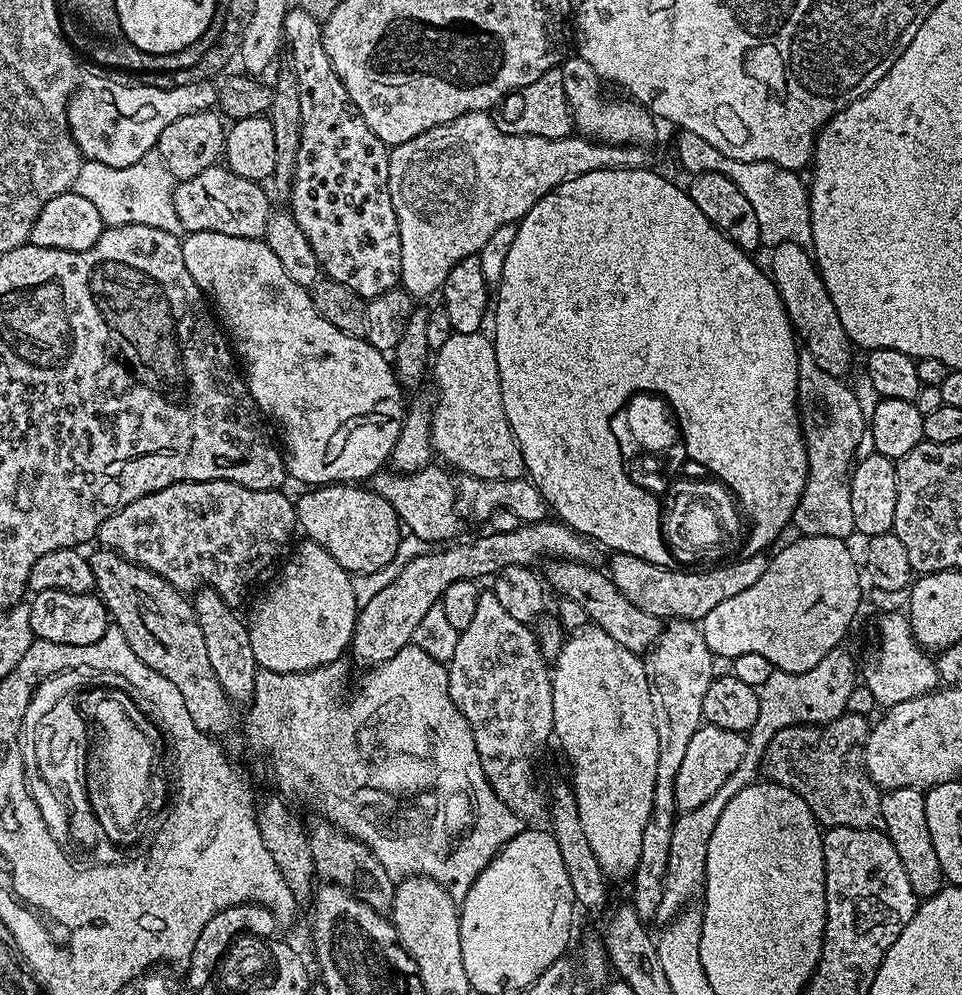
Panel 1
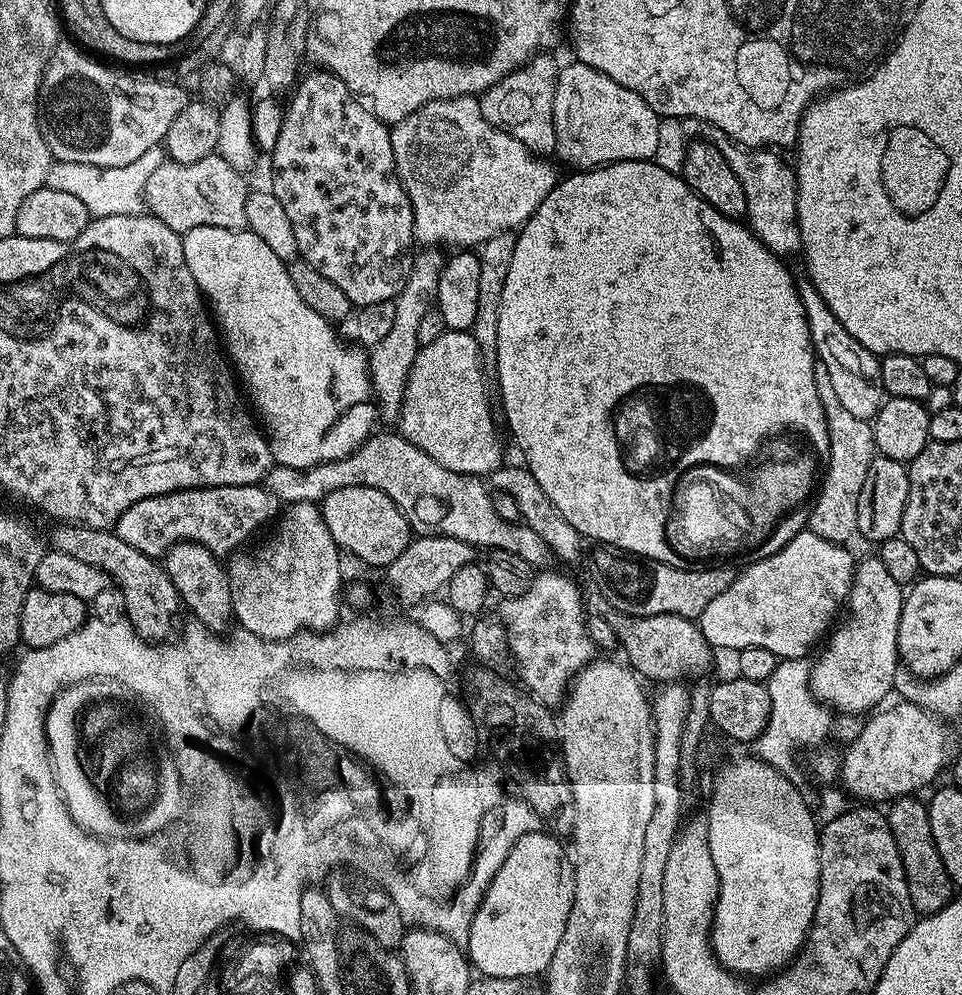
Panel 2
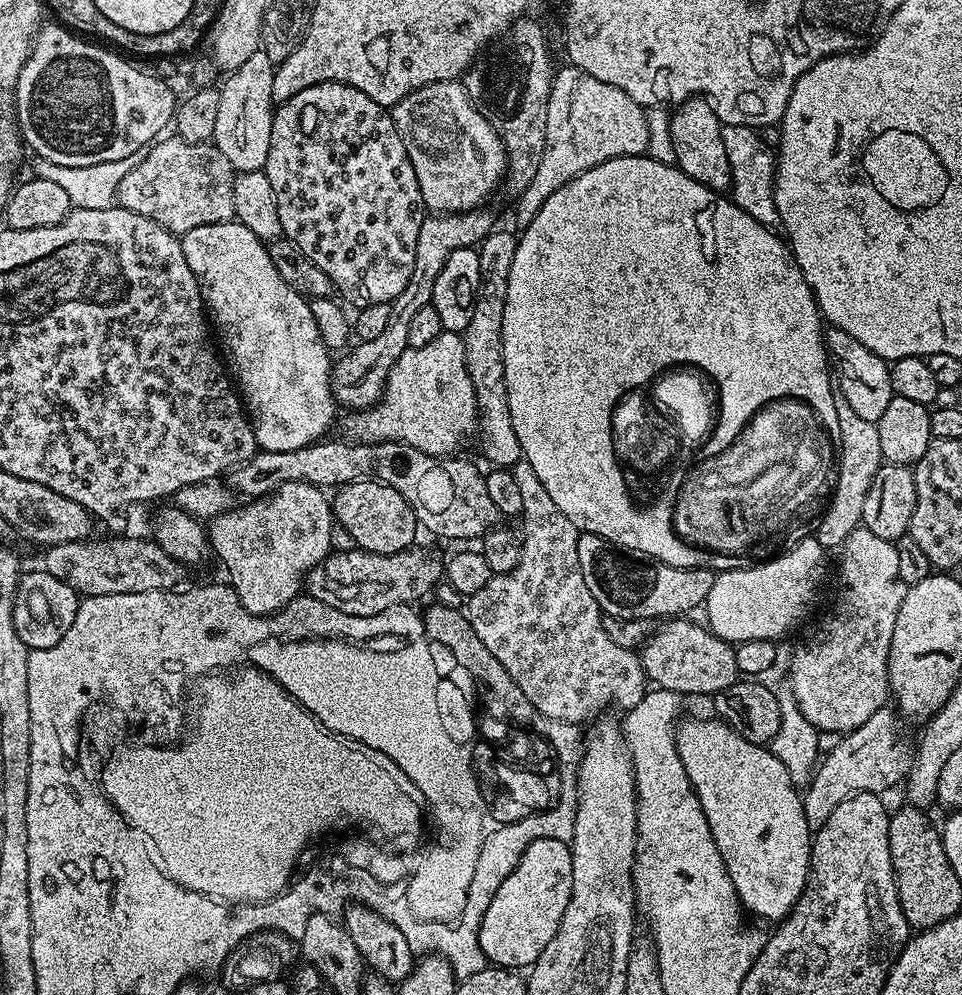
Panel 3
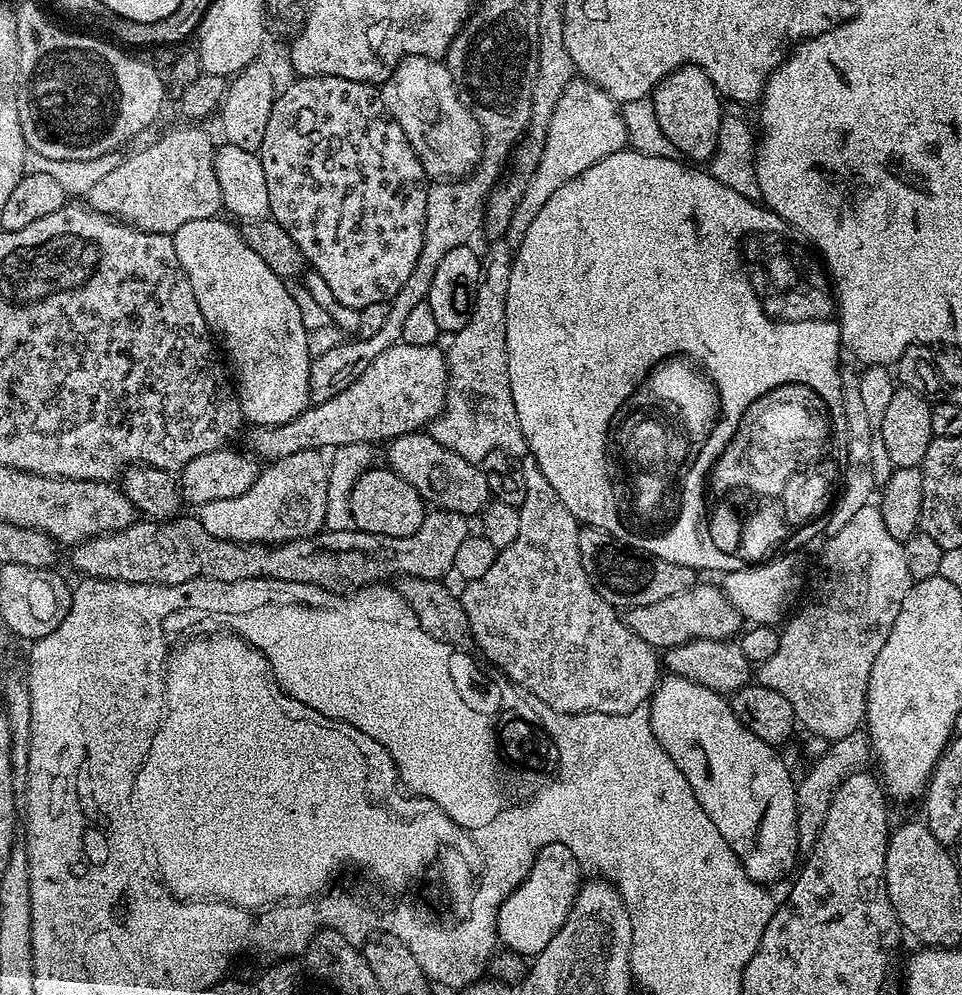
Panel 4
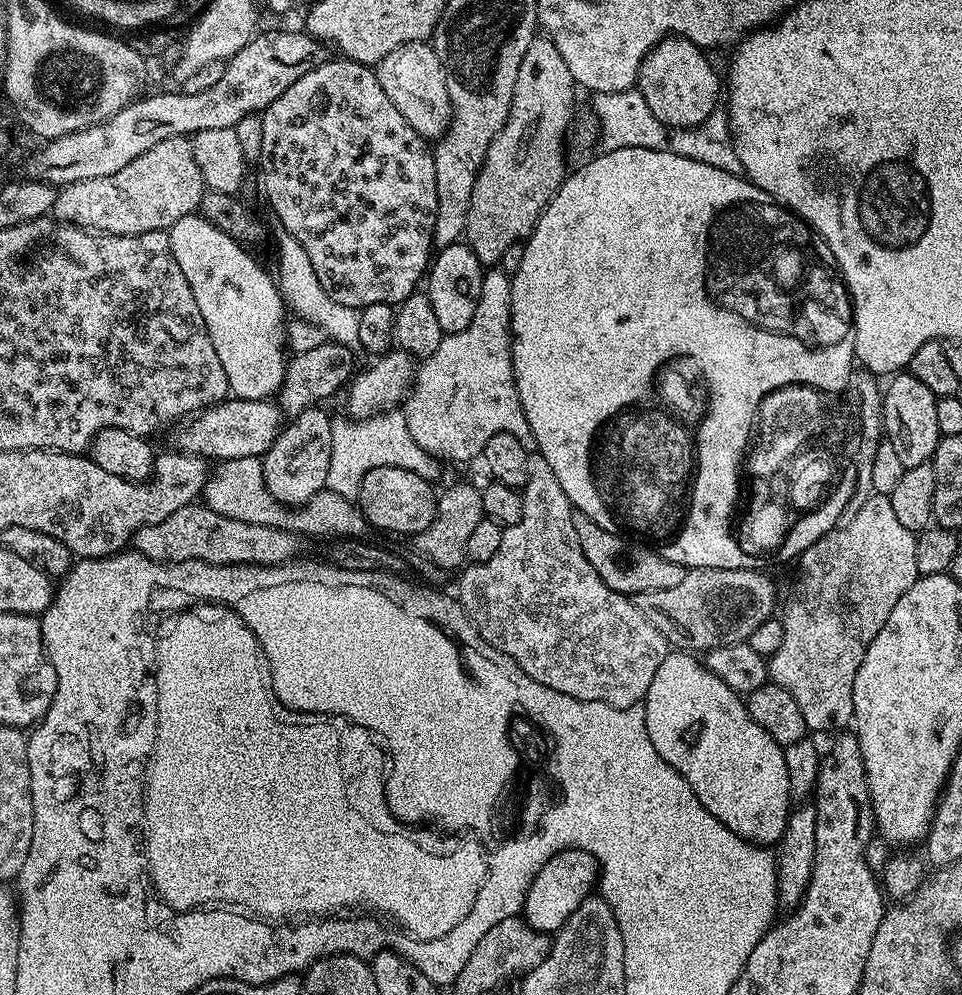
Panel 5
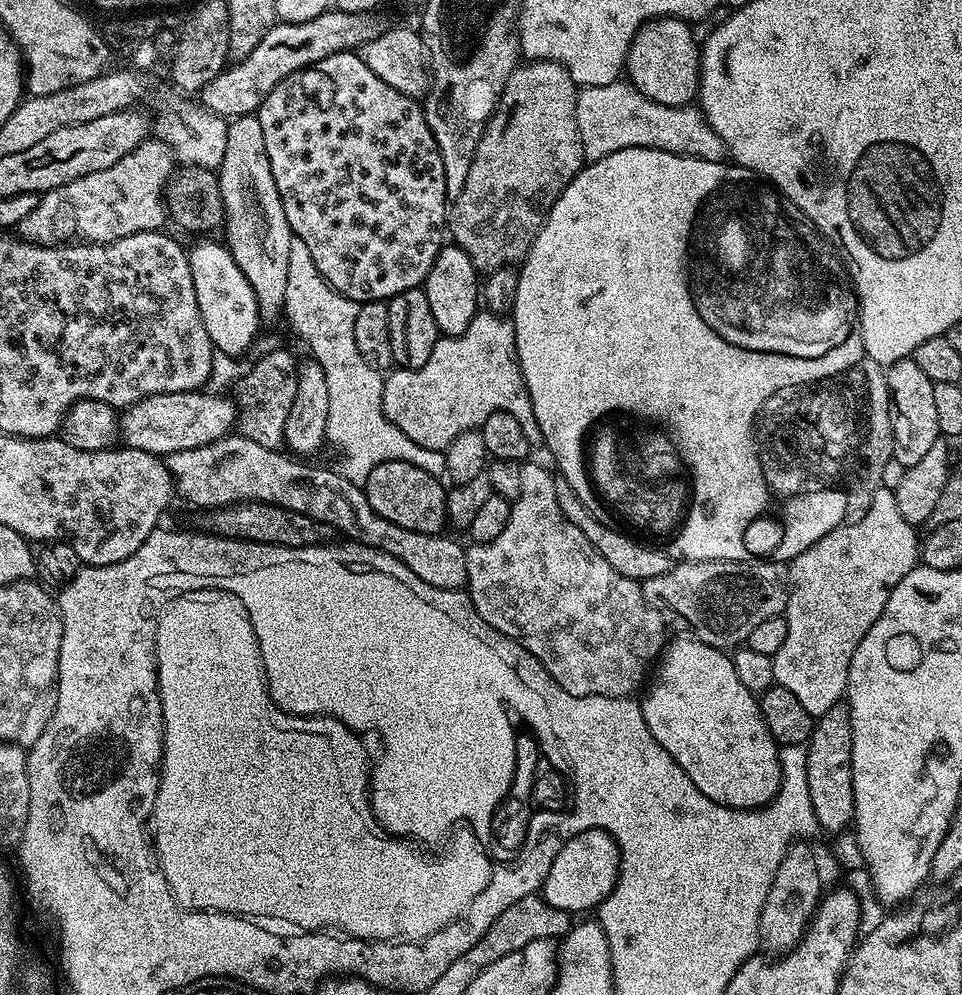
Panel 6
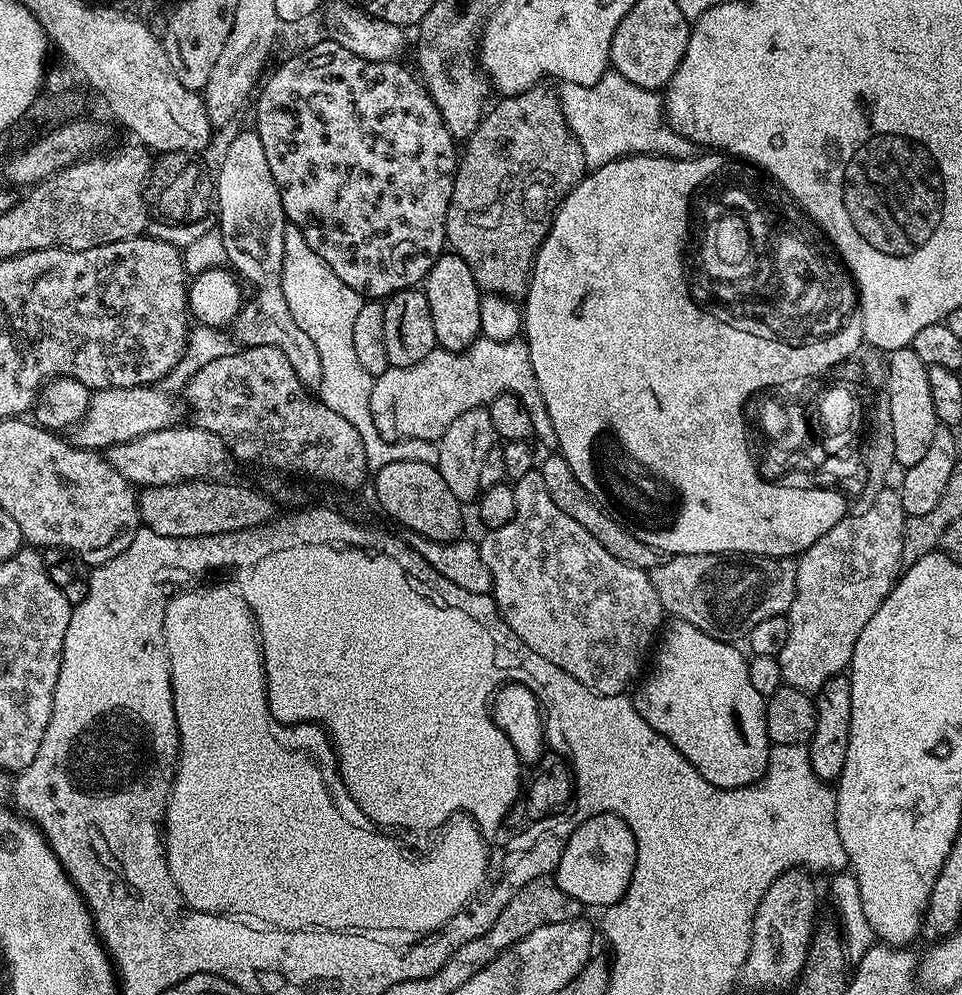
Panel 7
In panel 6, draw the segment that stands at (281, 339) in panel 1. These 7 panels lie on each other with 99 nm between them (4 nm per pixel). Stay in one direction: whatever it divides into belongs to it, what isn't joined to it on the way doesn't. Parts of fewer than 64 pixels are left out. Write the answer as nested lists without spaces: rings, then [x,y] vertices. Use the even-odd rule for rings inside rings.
[[[204,238],[201,244],[187,249],[190,262],[190,274],[194,278],[194,294],[198,298],[198,310],[202,314],[202,322],[206,322],[206,334],[210,334],[213,347],[230,358],[236,358],[245,349],[253,347],[253,341],[262,328],[258,302],[254,298],[254,290],[250,282],[246,282],[246,274],[238,270],[238,262],[230,254],[230,250],[223,243],[215,244],[214,241]]]

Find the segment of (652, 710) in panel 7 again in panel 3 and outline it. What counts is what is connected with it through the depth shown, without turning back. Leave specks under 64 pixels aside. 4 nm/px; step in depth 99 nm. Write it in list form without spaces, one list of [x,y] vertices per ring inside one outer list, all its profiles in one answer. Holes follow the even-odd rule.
[[[684,718],[679,721],[676,729],[676,745],[678,746],[679,757],[682,758],[682,766],[686,766],[686,774],[698,794],[698,802],[702,802],[702,810],[706,814],[706,822],[710,826],[710,834],[714,834],[714,842],[726,862],[726,868],[730,874],[730,878],[734,882],[734,890],[738,894],[743,911],[745,913],[753,912],[754,915],[761,916],[764,920],[779,922],[788,915],[788,911],[798,902],[798,898],[808,881],[808,871],[810,870],[812,837],[814,832],[813,829],[808,827],[808,823],[806,822],[801,793],[798,791],[797,785],[793,784],[786,766],[778,760],[772,752],[771,747],[750,742],[746,738],[742,738],[742,734],[738,734],[730,725],[725,724],[723,720],[719,718],[711,719],[687,720],[687,718]]]

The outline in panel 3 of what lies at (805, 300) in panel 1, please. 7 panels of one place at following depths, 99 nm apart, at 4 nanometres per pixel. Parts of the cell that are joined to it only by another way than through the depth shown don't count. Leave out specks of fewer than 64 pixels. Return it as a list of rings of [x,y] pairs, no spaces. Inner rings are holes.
[[[829,327],[824,333],[824,342],[830,353],[834,379],[839,384],[848,406],[856,412],[857,421],[875,425],[882,418],[886,406],[890,406],[894,395],[888,373],[889,361],[866,350],[866,346],[858,342],[858,338],[850,338],[850,334],[846,334],[846,330],[841,328]]]

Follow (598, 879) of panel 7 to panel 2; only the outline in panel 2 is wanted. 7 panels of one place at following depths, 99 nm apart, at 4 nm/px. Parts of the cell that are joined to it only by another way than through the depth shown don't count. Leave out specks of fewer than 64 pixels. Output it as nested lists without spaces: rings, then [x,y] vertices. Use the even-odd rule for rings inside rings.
[[[541,830],[518,838],[510,854],[506,854],[506,862],[502,862],[498,874],[494,874],[478,910],[471,916],[466,928],[466,955],[471,967],[480,976],[536,978],[539,972],[540,975],[547,973],[554,950],[558,950],[558,942],[562,942],[562,930],[566,930],[570,906],[574,906],[574,864],[560,844],[563,843],[551,831]]]

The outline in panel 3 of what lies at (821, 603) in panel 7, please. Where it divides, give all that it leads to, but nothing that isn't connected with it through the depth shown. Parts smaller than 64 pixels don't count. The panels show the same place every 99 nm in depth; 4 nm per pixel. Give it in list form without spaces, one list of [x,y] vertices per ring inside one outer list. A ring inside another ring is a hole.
[[[866,527],[852,531],[842,547],[840,555],[840,589],[836,601],[828,612],[828,617],[816,628],[816,633],[792,656],[792,669],[788,672],[786,684],[792,688],[798,709],[808,722],[822,732],[847,734],[862,722],[874,718],[879,708],[890,700],[888,686],[888,659],[890,642],[894,638],[894,622],[898,622],[898,610],[906,598],[909,585],[902,582],[898,574],[898,550],[895,543],[886,538],[878,538]]]

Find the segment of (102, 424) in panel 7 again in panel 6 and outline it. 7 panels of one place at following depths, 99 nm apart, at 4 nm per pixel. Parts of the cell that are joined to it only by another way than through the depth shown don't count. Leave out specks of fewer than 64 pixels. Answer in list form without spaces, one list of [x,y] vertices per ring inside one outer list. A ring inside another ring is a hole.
[[[209,390],[195,392],[171,392],[170,394],[154,394],[137,404],[123,409],[118,416],[118,432],[123,443],[129,448],[146,450],[156,456],[166,458],[178,450],[194,450],[194,446],[206,446],[218,438],[229,435],[238,420],[238,409],[231,399],[215,396]]]

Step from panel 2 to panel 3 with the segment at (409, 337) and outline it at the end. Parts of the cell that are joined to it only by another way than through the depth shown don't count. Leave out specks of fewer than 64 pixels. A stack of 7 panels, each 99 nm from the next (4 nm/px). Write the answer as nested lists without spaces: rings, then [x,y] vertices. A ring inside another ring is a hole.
[[[484,211],[432,214],[422,222],[422,230],[418,230],[418,242],[414,250],[414,270],[410,274],[410,282],[406,282],[406,290],[402,290],[402,294],[398,294],[398,298],[392,301],[392,313],[386,330],[382,330],[378,338],[359,341],[351,349],[352,360],[348,360],[348,364],[335,361],[332,370],[332,388],[335,396],[348,396],[344,388],[352,384],[352,400],[356,400],[356,410],[359,410],[375,404],[384,395],[388,372],[394,366],[394,362],[398,362],[398,358],[402,358],[402,354],[409,348],[410,321],[414,319],[414,313],[422,310],[422,306],[431,304],[434,282],[438,282],[438,274],[442,274],[442,266],[446,266],[446,258],[450,258],[454,250],[479,245],[481,240],[493,232],[492,216]]]

